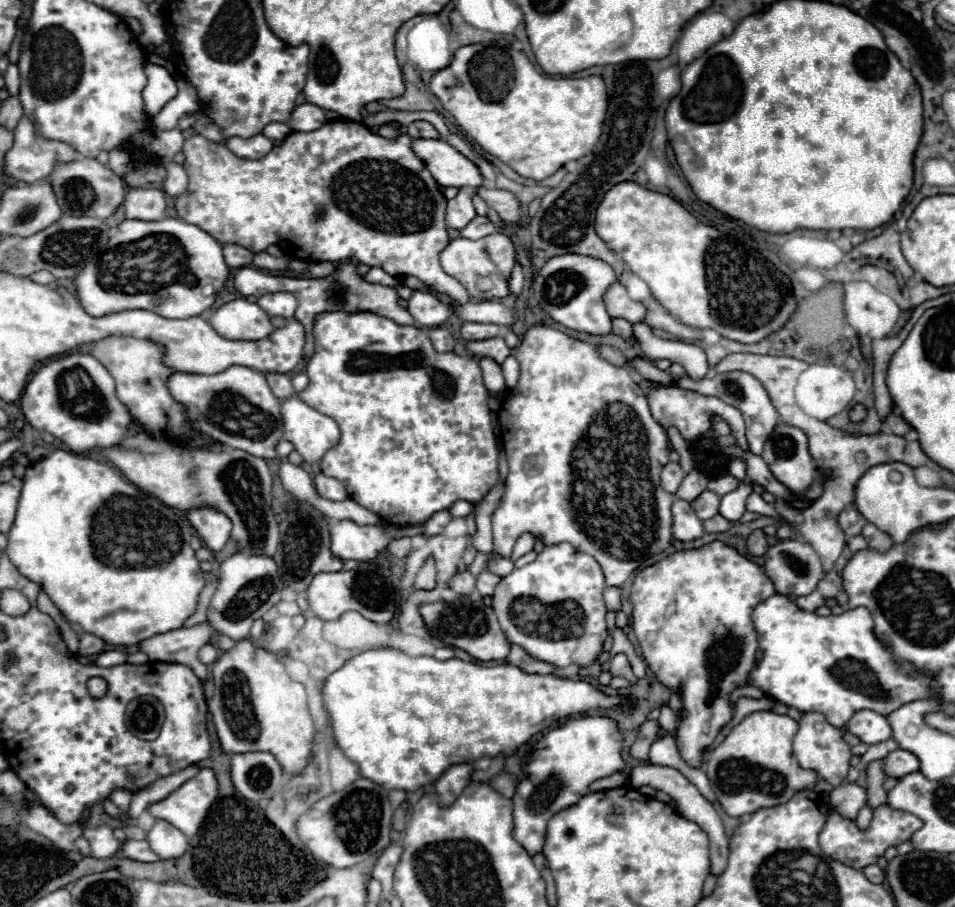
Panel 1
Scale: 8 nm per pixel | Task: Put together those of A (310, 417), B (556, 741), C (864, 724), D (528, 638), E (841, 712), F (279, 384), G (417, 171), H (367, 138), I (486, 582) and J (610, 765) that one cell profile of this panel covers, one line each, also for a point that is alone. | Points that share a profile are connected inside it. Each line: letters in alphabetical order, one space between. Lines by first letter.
A
B J
C
D
E
F
G H
I

